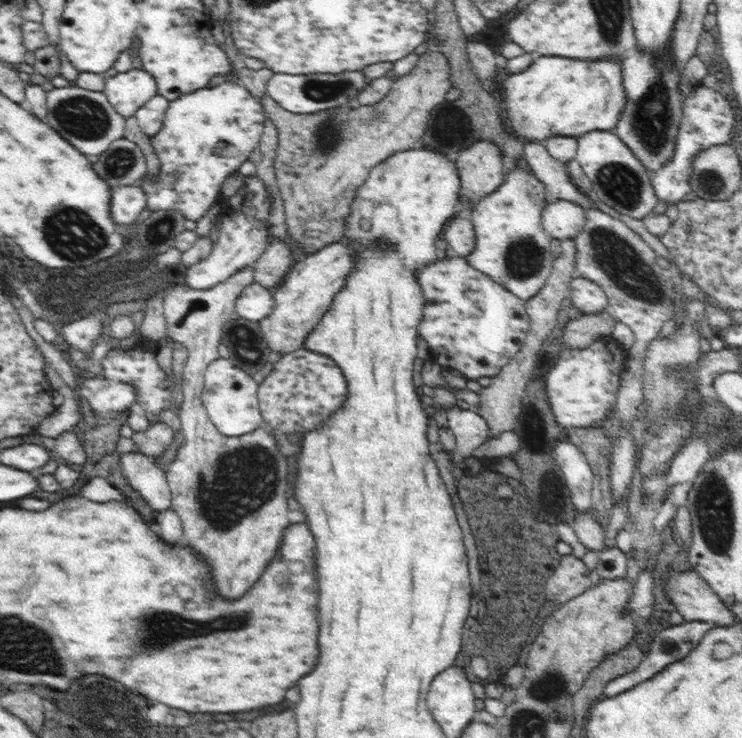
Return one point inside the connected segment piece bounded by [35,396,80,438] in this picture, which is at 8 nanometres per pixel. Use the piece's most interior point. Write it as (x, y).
(65, 417)

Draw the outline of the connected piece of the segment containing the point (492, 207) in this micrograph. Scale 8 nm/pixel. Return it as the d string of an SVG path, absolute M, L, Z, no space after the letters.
M521 161L507 169L502 186L498 186L492 194L488 194L478 204L470 208L472 211L470 220L474 226L476 246L470 254L465 256L468 265L480 271L480 273L488 275L523 301L527 301L538 293L552 274L555 258L550 251L551 239L541 224L541 214L548 201L549 196L545 184L529 166Z

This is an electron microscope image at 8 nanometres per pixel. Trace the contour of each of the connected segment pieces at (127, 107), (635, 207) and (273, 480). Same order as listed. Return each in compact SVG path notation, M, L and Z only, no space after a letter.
M130 69L105 78L105 89L112 108L124 118L135 116L145 102L157 94L157 84L154 77L142 69Z
M595 130L576 139L575 160L592 181L592 190L601 202L633 219L644 220L648 214L652 214L659 201L651 183L651 172L642 166L635 154L620 140L619 135L612 130Z
M248 266L208 290L173 284L162 293L167 336L187 349L182 375L183 400L178 412L184 442L177 449L175 459L165 470L171 490L171 509L176 511L183 521L184 544L202 555L212 570L211 579L215 592L226 600L242 598L252 588L252 584L262 576L268 563L275 557L284 540L287 526L297 517L288 509L288 498L292 496L288 489L288 461L280 453L272 432L263 427L239 437L226 436L212 424L207 410L204 409L204 403L200 402L200 394L204 388L204 372L210 362L219 358L218 347L221 344L223 326L235 311L235 304L242 290L255 282L254 276L253 266Z

